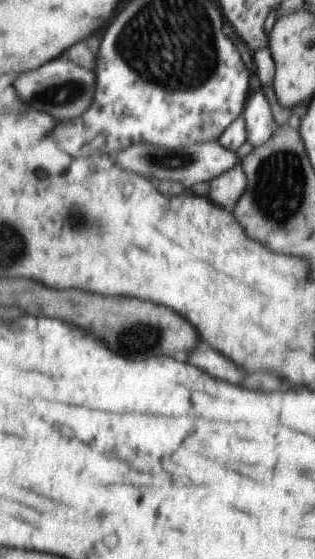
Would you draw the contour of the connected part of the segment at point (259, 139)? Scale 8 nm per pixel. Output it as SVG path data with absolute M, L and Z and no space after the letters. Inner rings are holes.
M258 90L253 98L247 103L244 110L245 128L247 131L247 142L256 149L262 147L270 138L273 138L279 124L272 116L272 110L262 90Z

